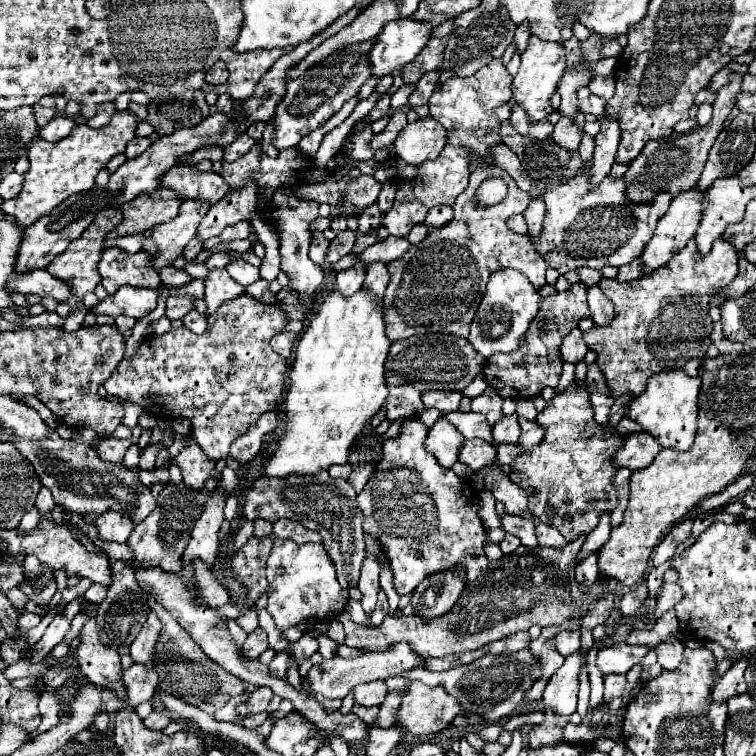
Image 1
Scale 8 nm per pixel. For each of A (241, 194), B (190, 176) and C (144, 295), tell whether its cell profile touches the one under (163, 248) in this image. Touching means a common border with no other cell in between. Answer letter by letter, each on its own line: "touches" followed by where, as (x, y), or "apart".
A: touches (202, 219)
B: touches (196, 200)
C: apart

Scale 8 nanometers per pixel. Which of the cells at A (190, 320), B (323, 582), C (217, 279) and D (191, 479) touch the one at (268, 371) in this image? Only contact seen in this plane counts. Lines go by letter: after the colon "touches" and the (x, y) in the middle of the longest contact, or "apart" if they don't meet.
A: touches (195, 332)
B: apart
C: touches (224, 301)
D: touches (202, 449)

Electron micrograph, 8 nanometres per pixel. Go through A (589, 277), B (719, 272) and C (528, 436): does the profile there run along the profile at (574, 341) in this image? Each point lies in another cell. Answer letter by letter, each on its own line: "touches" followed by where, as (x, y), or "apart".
A: apart
B: touches (584, 340)
C: apart

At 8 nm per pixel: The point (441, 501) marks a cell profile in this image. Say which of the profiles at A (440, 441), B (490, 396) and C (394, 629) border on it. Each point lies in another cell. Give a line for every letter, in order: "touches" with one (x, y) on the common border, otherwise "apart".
A: touches (433, 454)
B: apart
C: touches (480, 574)

